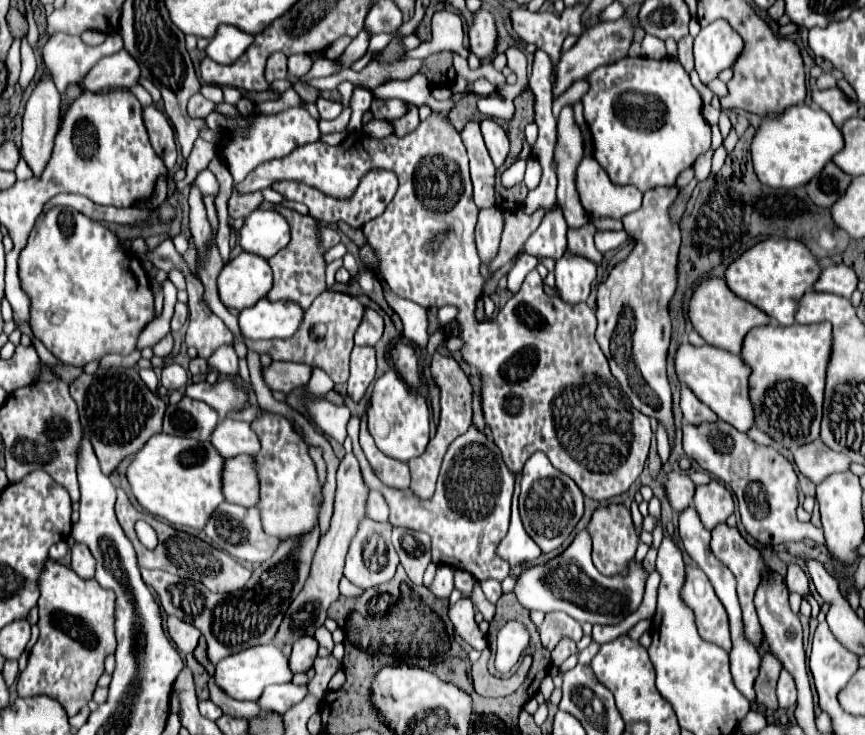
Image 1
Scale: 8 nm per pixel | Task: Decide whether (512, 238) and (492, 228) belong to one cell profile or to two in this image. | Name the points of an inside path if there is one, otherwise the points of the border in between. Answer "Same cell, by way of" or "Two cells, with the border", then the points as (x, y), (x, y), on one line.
Two cells, with the border (481, 265), (489, 266), (492, 263), (492, 260), (494, 260), (494, 258), (496, 258), (496, 256), (498, 255), (501, 237), (504, 231), (503, 211)

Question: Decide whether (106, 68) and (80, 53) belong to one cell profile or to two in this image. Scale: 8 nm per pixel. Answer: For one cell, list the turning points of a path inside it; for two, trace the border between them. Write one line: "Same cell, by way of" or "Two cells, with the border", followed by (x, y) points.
Two cells, with the border (61, 93), (72, 82), (82, 81), (83, 77), (102, 58), (111, 56), (116, 52), (121, 52), (124, 49)

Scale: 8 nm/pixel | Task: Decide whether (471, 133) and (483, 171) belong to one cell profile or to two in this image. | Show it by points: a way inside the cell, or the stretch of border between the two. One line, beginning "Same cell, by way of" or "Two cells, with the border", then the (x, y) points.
Same cell, by way of (487, 167)

